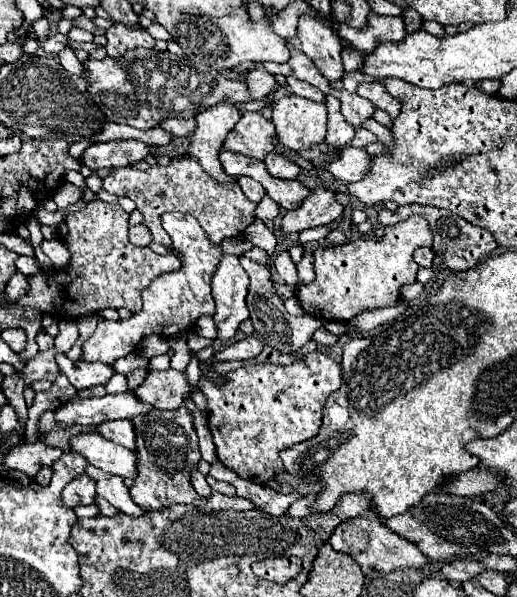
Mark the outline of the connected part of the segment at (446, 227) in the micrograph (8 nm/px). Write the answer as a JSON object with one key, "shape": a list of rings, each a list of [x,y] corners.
{"shape":[[[410,204],[410,206],[398,206],[394,212],[390,210],[380,210],[378,212],[378,222],[382,226],[390,226],[390,224],[396,224],[400,220],[406,220],[408,216],[412,214],[420,214],[424,216],[428,222],[430,222],[430,228],[434,230],[434,242],[432,242],[432,250],[444,260],[444,264],[452,270],[468,270],[468,268],[474,268],[484,256],[488,256],[498,244],[494,242],[494,236],[484,230],[484,228],[478,228],[470,222],[466,222],[464,218],[456,216],[454,212],[450,210],[440,210],[440,208],[434,208],[434,206],[420,206],[420,204]]]}

